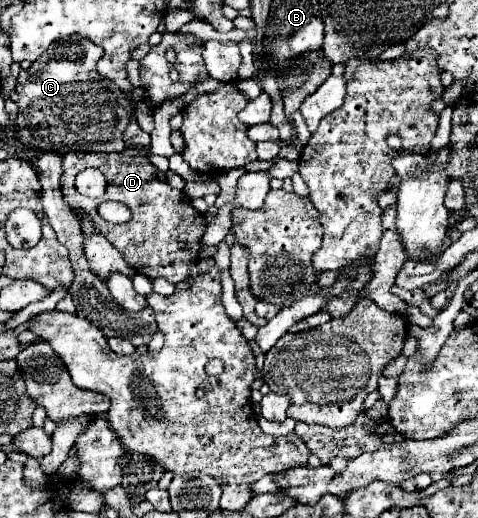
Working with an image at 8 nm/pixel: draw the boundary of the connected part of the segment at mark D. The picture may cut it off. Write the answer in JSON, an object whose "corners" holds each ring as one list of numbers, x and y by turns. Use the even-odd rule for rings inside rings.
{"corners":[[70,151,62,157,63,174,60,179,61,191,65,202,72,211,86,211,94,225,108,237,108,241,122,253,122,257,132,265,140,275,148,279,164,277,170,283,180,283,190,275,190,263,200,251,200,237,206,229,204,217,190,205,190,199,184,191,172,189,168,183,158,179,158,169,142,155,124,155,124,153,84,153],[86,167,96,167,104,173,108,185,104,201,118,201,132,209,132,219,122,225,104,221,98,215,100,199,88,199,78,193,75,178,78,171]]}

